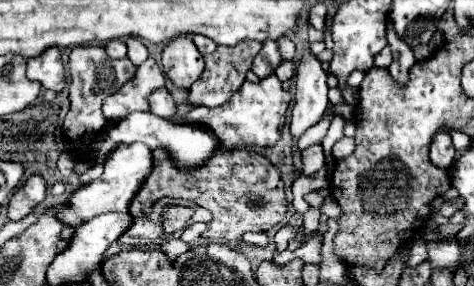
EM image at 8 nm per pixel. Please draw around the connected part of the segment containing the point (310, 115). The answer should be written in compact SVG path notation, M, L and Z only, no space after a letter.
M306 52L298 64L296 74L296 94L292 108L290 132L294 138L300 138L310 126L314 126L328 108L328 86L326 70L314 54Z

